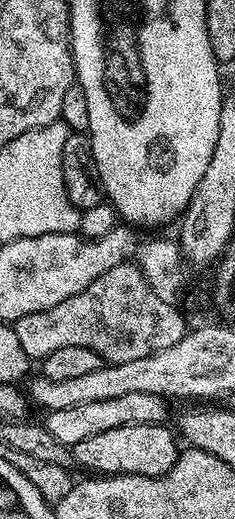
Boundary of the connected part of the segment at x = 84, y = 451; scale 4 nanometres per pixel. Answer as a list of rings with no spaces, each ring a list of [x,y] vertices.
[[[166,424],[161,425],[126,425],[113,427],[113,431],[101,431],[101,435],[92,435],[90,439],[81,439],[81,443],[73,446],[73,461],[76,466],[91,469],[95,475],[118,475],[132,473],[146,477],[160,477],[175,466],[181,452],[175,446],[177,437],[167,430]]]

